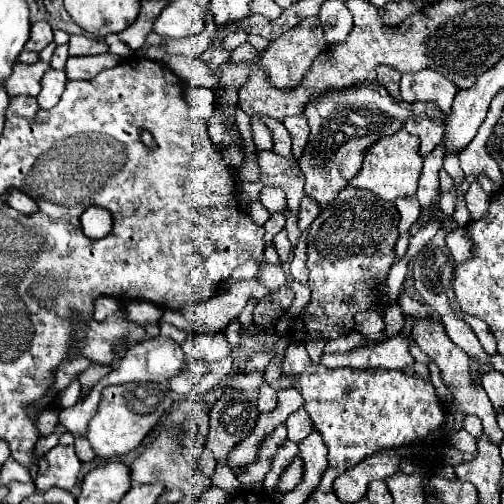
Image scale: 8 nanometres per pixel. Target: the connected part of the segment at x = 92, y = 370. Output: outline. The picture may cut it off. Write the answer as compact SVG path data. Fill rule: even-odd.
M91 364L85 372L79 374L79 382L81 382L81 386L89 388L89 386L93 386L93 384L103 376L103 374L107 374L109 370L111 370L109 366L97 366L97 364L93 366L93 364Z

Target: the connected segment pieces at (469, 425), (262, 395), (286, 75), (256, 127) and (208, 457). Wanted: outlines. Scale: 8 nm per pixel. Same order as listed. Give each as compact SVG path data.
M467 414L467 416L465 416L465 422L463 422L463 424L465 424L463 428L465 428L465 430L467 430L467 432L469 432L471 436L473 436L473 438L481 438L483 427L481 420L477 420L477 416Z
M261 384L261 392L259 392L259 402L257 408L259 412L273 412L277 406L277 392L273 388L269 388L269 384Z
M317 16L308 17L299 26L291 28L281 38L277 38L265 52L261 52L259 66L263 66L267 70L267 76L271 78L273 84L277 84L279 88L291 88L291 86L297 86L301 82L301 78L309 70L311 62L324 48L323 27L319 19Z
M251 116L251 132L253 132L253 144L257 150L271 150L273 148L271 132L257 116Z
M205 450L205 452L203 452L203 456L201 456L201 460L199 460L199 466L201 466L201 472L203 472L205 476L213 476L217 462L215 462L211 450Z

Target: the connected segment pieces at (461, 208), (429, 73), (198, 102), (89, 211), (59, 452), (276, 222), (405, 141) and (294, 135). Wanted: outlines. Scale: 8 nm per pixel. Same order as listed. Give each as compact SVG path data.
M459 196L459 200L457 200L457 208L455 208L455 214L453 214L453 224L457 224L457 226L465 226L469 220L471 220L471 216L469 216L469 210L465 208L465 200L463 200L463 196Z
M419 70L415 74L403 74L401 98L405 102L429 102L437 100L439 108L449 114L457 86L435 70Z
M189 86L189 88L187 88L187 100L189 100L191 110L195 112L197 118L201 118L201 120L209 120L209 118L213 116L215 94L213 94L211 88Z
M89 206L85 208L85 212L81 214L81 226L83 226L83 234L89 238L105 238L111 232L111 214L101 208L101 206Z
M55 446L51 448L47 454L47 472L41 476L35 478L35 484L37 488L41 486L41 490L47 490L51 486L59 486L59 488L65 488L65 490L73 490L73 486L77 484L77 474L79 474L79 468L81 468L81 460L77 458L73 446Z
M271 214L271 218L263 224L263 228L265 228L265 236L263 236L265 246L271 244L273 236L275 236L277 232L281 232L283 226L285 226L285 216L283 216L283 214Z
M399 130L395 134L379 138L365 150L363 166L359 174L353 180L349 180L349 186L371 190L383 200L397 200L401 196L413 196L417 192L421 168L423 168L423 158L419 154L417 136L411 136L405 130Z
M287 116L283 118L283 126L289 130L289 136L293 140L293 156L301 158L301 152L309 136L309 126L307 126L305 116Z

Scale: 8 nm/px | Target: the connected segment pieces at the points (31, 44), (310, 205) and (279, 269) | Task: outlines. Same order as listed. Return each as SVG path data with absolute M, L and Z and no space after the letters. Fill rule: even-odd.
M35 22L31 26L31 38L25 44L24 49L27 51L41 52L51 42L53 38L53 30L47 22Z
M303 196L301 204L299 204L299 228L307 230L309 224L317 218L317 214L321 212L321 206L311 198L311 196Z
M267 264L267 266L261 266L259 268L259 282L263 286L267 286L269 290L277 290L281 284L285 284L287 276L285 276L285 270L283 266L275 266L275 264Z

